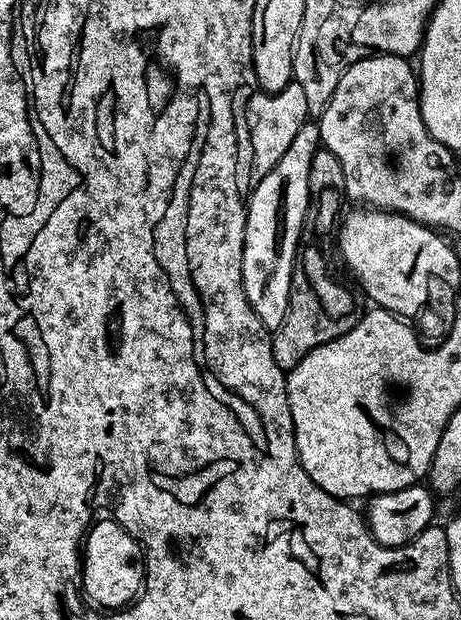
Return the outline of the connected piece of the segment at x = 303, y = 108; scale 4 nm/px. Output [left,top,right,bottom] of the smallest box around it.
[231,81,310,211]

